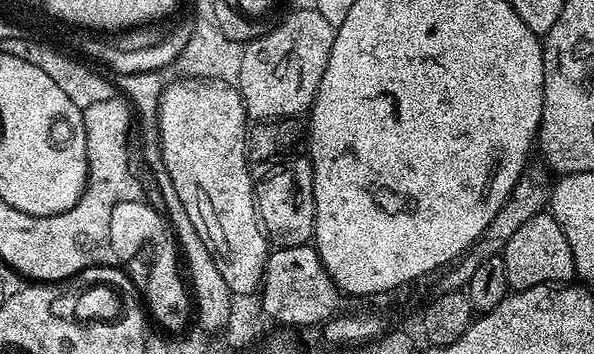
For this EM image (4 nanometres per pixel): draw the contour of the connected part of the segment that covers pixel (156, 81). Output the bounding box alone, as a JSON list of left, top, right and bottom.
[118,70,233,332]

